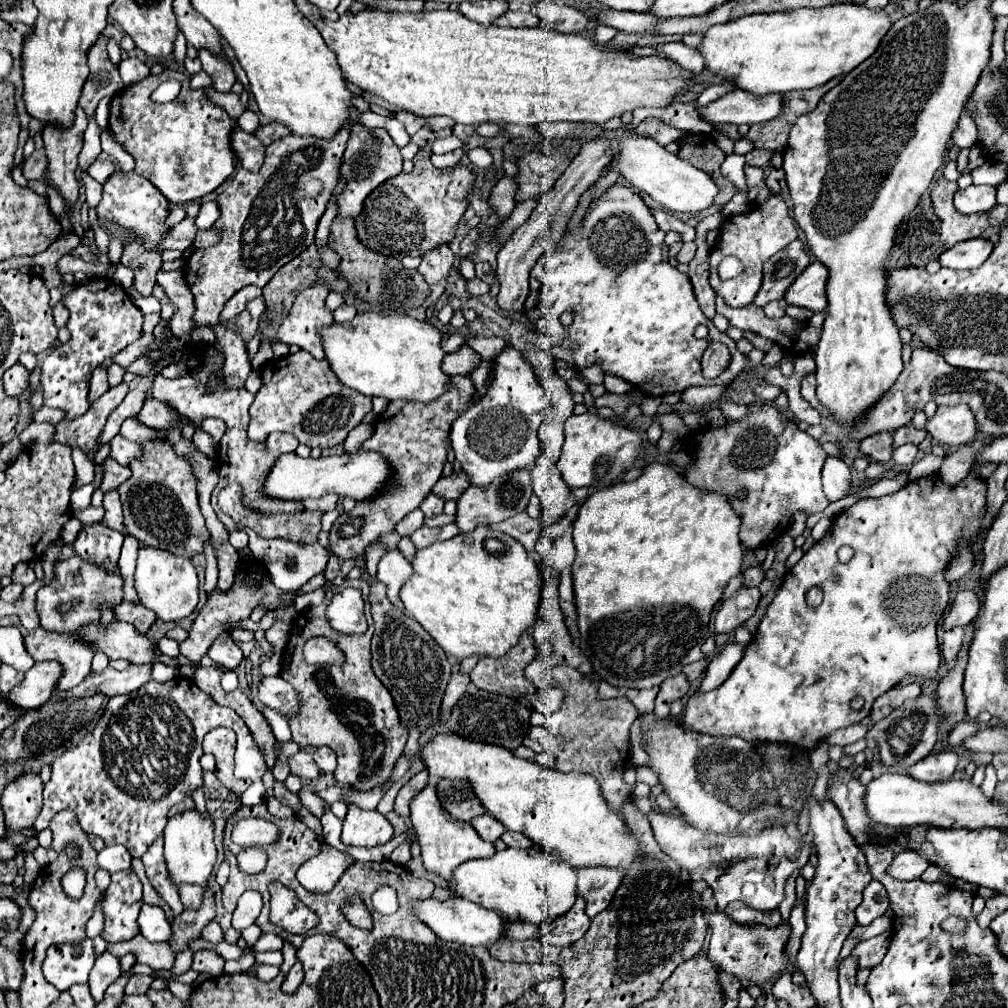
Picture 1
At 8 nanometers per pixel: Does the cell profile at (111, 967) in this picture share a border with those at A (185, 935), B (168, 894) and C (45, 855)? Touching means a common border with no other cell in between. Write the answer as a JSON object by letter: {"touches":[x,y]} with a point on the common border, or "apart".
{"A":"apart","B":"apart","C":"apart"}

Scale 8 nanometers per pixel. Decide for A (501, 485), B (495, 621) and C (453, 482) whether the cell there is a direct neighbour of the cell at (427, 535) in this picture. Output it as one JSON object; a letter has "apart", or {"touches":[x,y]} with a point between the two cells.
{"A":{"touches":[457,526]},"B":{"touches":[439,541]},"C":"apart"}

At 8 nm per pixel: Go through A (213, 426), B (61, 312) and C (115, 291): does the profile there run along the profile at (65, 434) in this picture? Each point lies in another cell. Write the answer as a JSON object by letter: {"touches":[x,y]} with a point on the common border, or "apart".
{"A":"apart","B":"apart","C":{"touches":[79,415]}}

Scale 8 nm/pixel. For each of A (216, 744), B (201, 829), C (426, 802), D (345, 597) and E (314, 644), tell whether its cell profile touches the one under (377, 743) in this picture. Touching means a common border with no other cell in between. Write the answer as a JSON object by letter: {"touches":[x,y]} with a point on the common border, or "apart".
{"A":"apart","B":"apart","C":"apart","D":{"touches":[363,612]},"E":{"touches":[324,663]}}

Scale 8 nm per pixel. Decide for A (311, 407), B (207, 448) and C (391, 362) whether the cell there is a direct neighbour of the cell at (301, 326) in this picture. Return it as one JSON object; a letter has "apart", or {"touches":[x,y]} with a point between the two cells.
{"A":{"touches":[311,355]},"B":"apart","C":{"touches":[321,339]}}

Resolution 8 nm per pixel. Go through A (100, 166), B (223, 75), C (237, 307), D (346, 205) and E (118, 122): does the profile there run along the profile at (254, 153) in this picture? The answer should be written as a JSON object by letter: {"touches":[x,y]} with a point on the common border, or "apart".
{"A":"apart","B":"apart","C":"apart","D":"apart","E":{"touches":[231,144]}}

